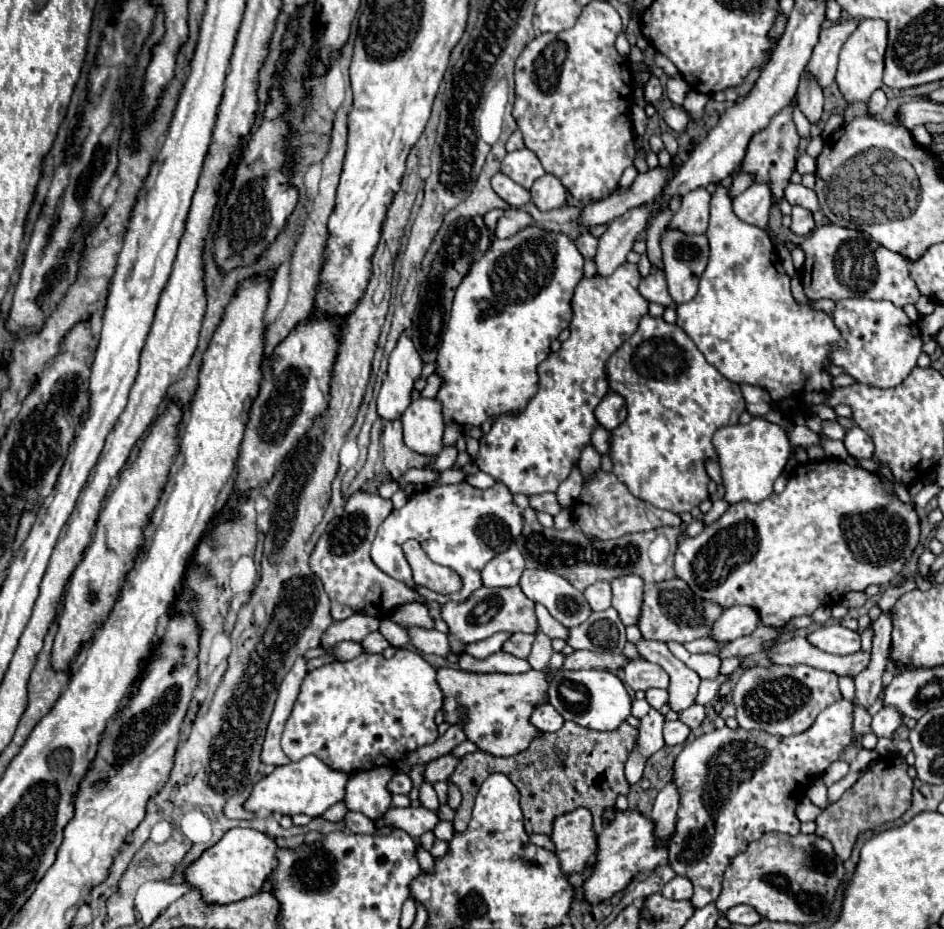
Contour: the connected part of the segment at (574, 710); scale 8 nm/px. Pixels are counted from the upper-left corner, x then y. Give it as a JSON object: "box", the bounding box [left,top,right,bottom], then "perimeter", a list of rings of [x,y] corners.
{"box":[548,669,632,731],"perimeter":[[[580,669],[580,671],[564,671],[558,673],[548,689],[550,705],[566,719],[574,721],[590,731],[614,731],[628,717],[632,709],[632,699],[624,687],[624,683],[610,671],[604,669]]]}

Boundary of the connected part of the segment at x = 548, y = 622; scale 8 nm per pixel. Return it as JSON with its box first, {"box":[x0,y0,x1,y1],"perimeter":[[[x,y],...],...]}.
{"box":[536,605,568,641],"perimeter":[[[536,605],[536,615],[538,615],[540,631],[544,631],[550,639],[568,641],[568,629],[564,625],[556,623],[556,619],[552,619],[552,615],[548,615],[548,609],[544,605]]]}

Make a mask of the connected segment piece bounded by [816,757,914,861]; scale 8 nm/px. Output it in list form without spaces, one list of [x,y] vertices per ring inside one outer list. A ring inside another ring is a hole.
[[[902,757],[878,759],[866,773],[858,777],[858,781],[842,795],[840,801],[828,805],[816,817],[816,835],[828,839],[834,845],[836,855],[846,861],[852,855],[852,849],[858,841],[858,835],[864,831],[872,831],[884,823],[896,821],[904,815],[904,811],[912,803],[912,779],[908,777],[908,765]]]

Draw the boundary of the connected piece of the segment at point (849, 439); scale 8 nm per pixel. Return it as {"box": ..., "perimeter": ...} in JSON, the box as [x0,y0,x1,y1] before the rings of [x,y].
{"box":[846,427,874,459],"perimeter":[[[860,427],[846,431],[846,449],[856,459],[874,457],[874,443],[872,443],[872,439],[868,439],[868,435],[864,431],[860,431]]]}

